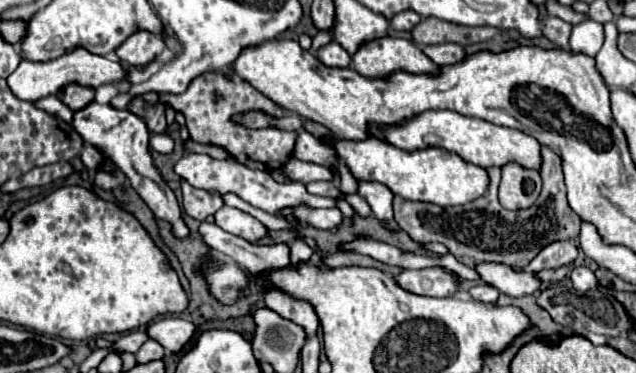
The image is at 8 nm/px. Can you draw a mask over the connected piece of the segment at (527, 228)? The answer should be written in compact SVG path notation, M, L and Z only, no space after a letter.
M542 148L542 180L544 188L540 198L528 210L506 210L498 202L496 186L500 184L500 168L488 168L490 188L478 200L464 206L442 208L426 202L412 202L394 196L394 220L418 242L442 242L460 262L474 268L476 262L502 262L516 268L526 268L528 262L550 242L572 240L580 232L580 218L572 212L566 200L566 184L562 174L562 160Z

